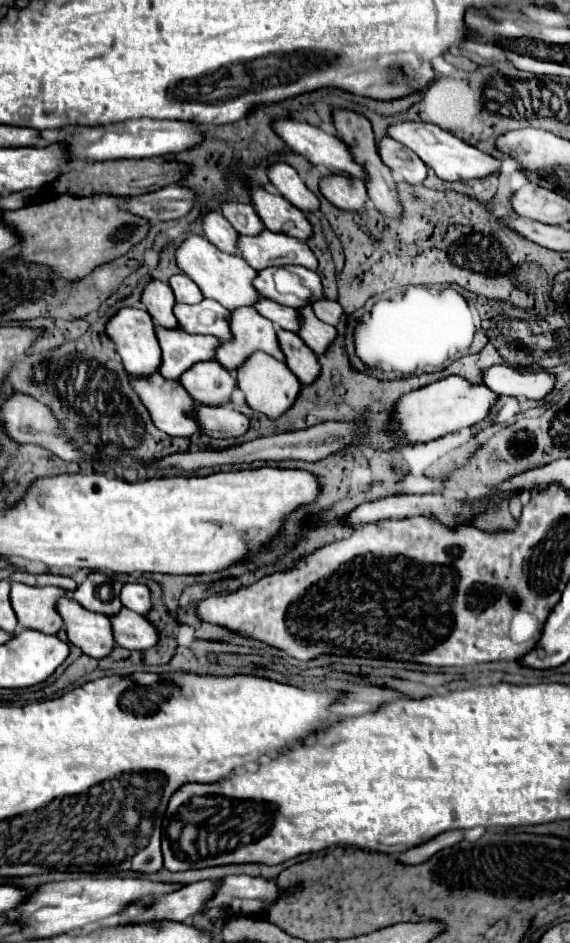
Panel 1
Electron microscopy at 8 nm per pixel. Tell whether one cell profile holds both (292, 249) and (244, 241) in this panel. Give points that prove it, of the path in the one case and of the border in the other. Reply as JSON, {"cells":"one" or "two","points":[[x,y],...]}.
{"cells":"one","points":[[251,241]]}

